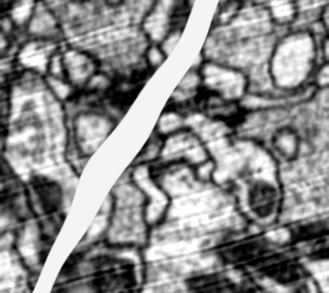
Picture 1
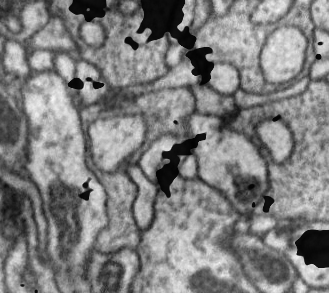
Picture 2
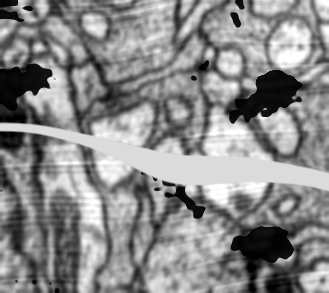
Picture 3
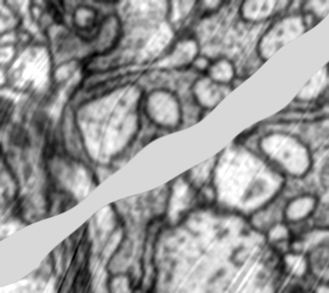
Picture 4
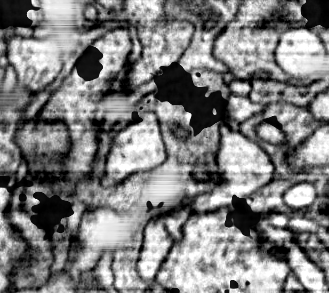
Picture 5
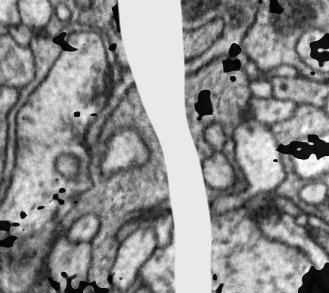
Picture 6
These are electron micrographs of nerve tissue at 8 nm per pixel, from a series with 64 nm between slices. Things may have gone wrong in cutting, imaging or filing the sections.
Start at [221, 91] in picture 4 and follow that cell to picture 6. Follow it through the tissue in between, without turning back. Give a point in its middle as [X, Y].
[270, 112]

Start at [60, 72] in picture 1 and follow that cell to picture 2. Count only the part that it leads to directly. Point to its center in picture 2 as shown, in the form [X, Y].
[65, 65]

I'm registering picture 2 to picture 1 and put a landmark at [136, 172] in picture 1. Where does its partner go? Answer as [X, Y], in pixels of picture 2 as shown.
[122, 165]

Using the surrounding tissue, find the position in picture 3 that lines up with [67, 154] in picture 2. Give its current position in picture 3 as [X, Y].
[66, 159]

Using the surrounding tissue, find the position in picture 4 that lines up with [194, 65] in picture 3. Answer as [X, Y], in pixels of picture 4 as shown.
[180, 68]

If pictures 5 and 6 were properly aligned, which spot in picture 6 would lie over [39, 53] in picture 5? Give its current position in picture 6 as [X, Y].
[16, 56]

